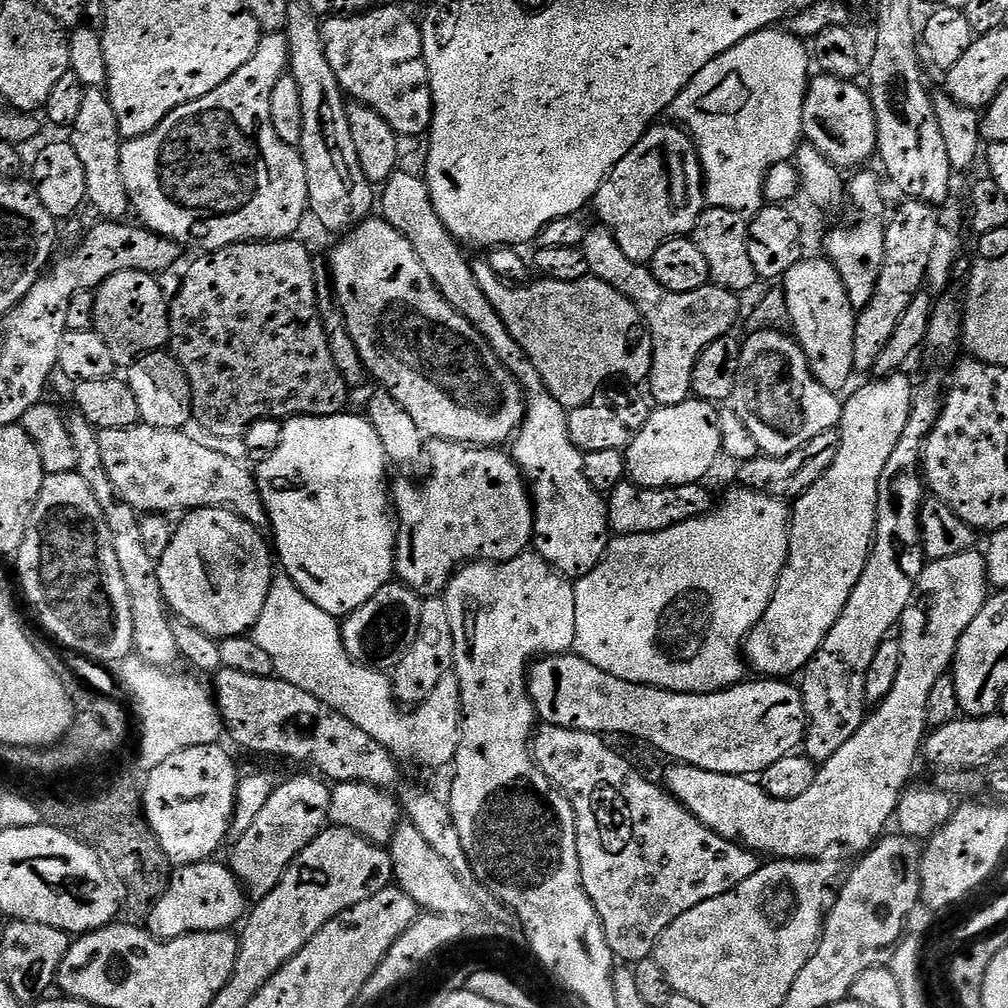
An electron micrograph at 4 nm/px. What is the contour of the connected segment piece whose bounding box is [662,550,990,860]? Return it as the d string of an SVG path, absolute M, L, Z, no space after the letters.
M979 551L963 552L954 554L951 558L938 558L925 563L918 585L919 599L924 601L921 604L920 601L913 602L902 614L898 625L902 666L898 666L898 678L894 678L890 694L886 694L882 703L875 705L865 715L854 738L845 742L838 749L838 754L834 754L834 758L819 765L814 786L810 786L806 794L799 798L779 800L766 794L763 783L755 779L734 774L714 774L714 770L702 770L698 766L679 762L668 764L669 768L665 770L664 780L662 779L663 787L679 804L683 804L687 812L694 814L698 822L702 822L722 838L733 840L735 844L741 844L764 858L815 860L827 857L831 853L828 851L839 844L853 848L856 854L867 852L889 831L900 796L913 783L912 771L916 768L916 759L921 759L924 737L930 728L926 714L930 690L934 682L938 682L938 678L945 676L951 669L958 642L962 634L966 634L966 626L970 626L970 622L978 618L989 595L988 567Z

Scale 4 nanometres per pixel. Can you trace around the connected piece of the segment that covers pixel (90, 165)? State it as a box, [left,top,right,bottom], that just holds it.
[70,88,130,222]

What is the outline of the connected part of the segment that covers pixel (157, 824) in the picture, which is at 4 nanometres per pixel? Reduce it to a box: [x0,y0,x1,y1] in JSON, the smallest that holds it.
[143,744,240,865]

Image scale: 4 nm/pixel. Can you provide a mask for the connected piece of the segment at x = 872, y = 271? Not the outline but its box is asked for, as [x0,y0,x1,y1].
[824,170,886,313]

